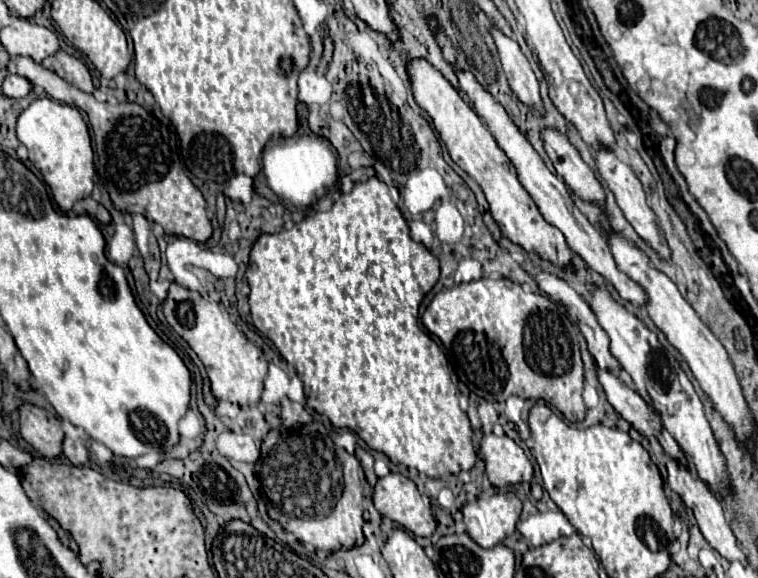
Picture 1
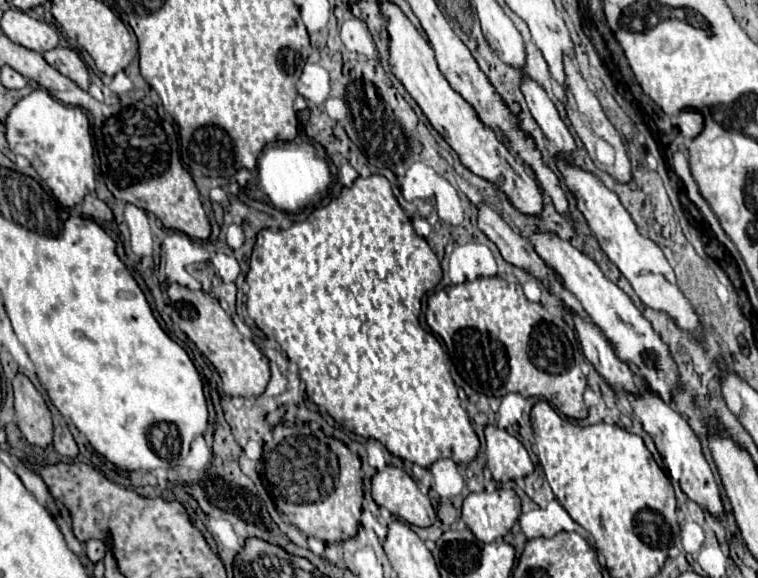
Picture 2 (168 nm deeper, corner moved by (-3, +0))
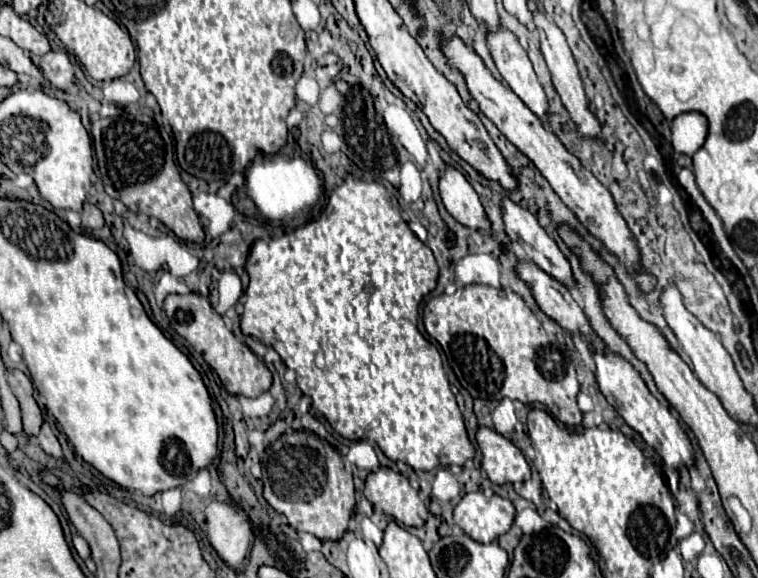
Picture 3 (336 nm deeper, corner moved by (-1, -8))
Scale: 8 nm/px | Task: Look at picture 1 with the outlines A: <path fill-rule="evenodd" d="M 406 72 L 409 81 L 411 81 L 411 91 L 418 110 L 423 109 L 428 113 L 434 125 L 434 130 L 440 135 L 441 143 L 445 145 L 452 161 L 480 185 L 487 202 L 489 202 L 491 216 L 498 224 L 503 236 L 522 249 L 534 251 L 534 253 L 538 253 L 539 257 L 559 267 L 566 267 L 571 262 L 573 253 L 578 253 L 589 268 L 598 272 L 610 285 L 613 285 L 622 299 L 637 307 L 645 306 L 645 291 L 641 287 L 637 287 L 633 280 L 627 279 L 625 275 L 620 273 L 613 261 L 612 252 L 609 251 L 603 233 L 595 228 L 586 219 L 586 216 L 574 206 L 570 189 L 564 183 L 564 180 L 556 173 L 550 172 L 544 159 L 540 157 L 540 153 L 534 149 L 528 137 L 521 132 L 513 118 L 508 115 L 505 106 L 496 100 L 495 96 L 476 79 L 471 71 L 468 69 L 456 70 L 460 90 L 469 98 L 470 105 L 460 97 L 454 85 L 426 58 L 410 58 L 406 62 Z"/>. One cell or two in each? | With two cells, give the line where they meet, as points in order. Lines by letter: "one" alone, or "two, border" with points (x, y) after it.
A: two, border (469, 106), (512, 165), (516, 178), (541, 214), (561, 233), (573, 252)

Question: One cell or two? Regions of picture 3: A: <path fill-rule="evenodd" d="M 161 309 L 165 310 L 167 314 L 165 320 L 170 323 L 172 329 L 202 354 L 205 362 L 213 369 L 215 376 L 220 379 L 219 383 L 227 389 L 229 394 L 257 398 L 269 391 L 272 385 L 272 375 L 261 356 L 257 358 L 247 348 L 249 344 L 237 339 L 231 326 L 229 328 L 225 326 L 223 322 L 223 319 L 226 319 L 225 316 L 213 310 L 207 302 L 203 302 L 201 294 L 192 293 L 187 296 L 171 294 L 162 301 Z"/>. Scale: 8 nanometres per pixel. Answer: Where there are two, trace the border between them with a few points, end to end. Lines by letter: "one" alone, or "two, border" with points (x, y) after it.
A: one

